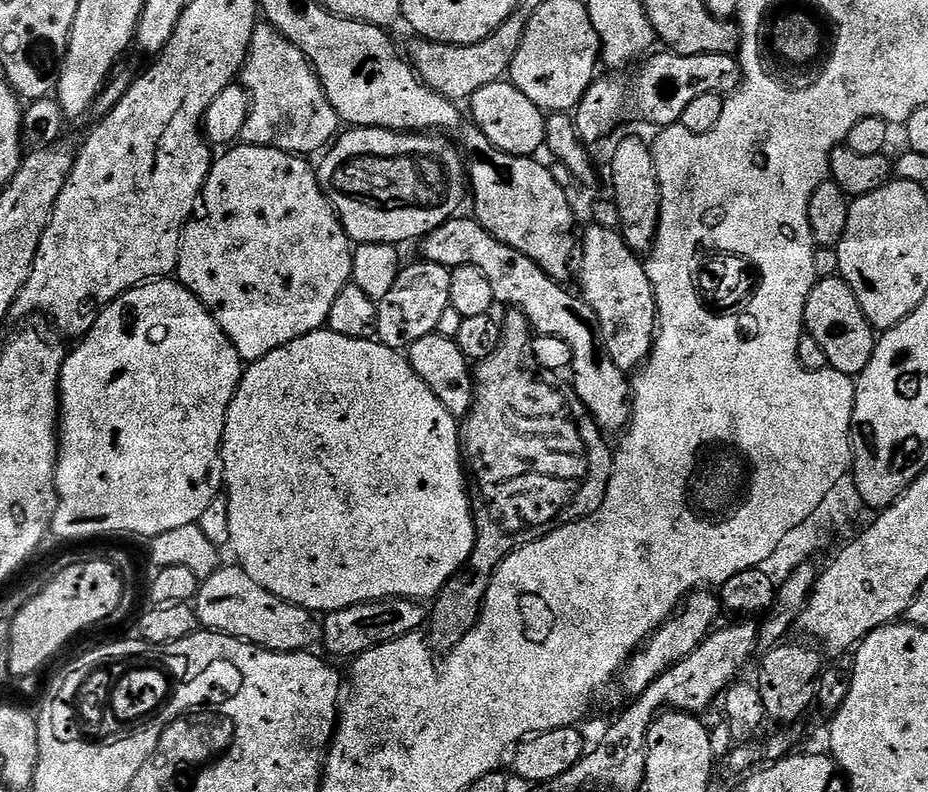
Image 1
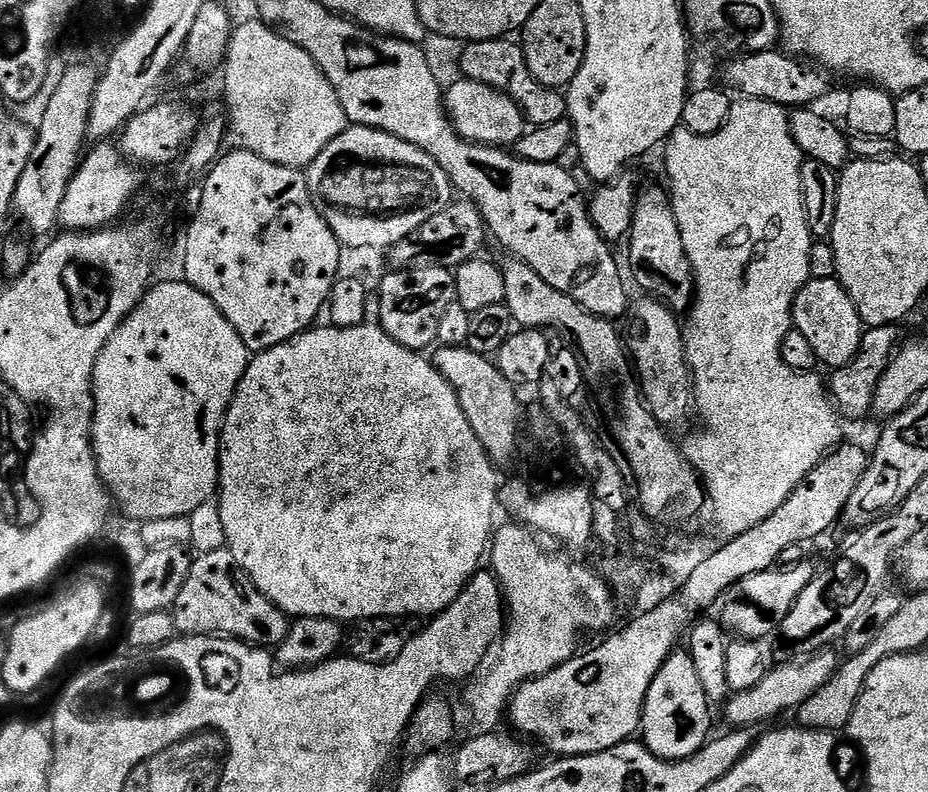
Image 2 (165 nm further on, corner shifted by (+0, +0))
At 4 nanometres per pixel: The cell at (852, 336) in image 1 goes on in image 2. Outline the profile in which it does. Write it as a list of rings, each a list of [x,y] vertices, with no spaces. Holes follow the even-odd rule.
[[[809,279],[796,296],[792,307],[792,323],[795,331],[800,332],[814,346],[814,354],[821,365],[829,364],[835,370],[846,366],[858,354],[860,339],[864,337],[866,326],[860,321],[858,310],[846,294],[839,280]]]

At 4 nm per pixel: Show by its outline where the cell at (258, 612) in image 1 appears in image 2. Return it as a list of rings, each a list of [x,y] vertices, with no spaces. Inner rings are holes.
[[[227,547],[193,559],[186,586],[182,586],[182,594],[178,594],[171,613],[177,633],[243,640],[253,646],[282,643],[290,623],[289,617],[252,585],[252,579],[236,565]]]

